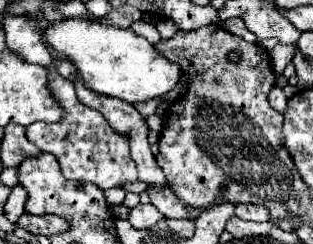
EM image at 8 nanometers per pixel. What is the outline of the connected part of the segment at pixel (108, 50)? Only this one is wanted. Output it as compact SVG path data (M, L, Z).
M63 19L63 23L47 25L43 31L47 43L59 57L69 59L83 77L87 89L117 97L127 103L149 101L169 93L181 77L179 65L167 61L157 49L133 29L119 29L115 25L103 25L91 19Z

